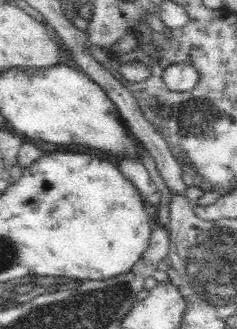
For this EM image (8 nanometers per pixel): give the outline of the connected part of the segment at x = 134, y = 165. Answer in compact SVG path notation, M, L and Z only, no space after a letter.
M121 155L118 160L120 161L118 162L118 167L122 175L132 181L136 189L142 193L142 198L145 201L148 200L148 202L152 202L152 204L158 206L161 193L156 188L156 184L151 181L150 174L148 174L140 158Z

